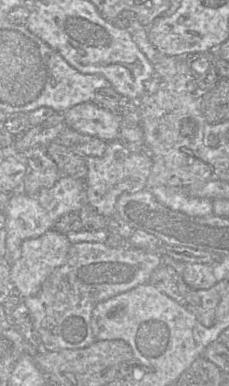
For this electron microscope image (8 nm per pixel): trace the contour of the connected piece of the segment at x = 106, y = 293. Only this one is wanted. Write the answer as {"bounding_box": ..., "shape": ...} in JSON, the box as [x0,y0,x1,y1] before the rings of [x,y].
{"bounding_box":[23,242,162,351],"shape":[[[98,242],[71,244],[66,262],[47,277],[35,295],[23,298],[30,311],[31,322],[42,339],[42,350],[56,351],[90,346],[96,341],[91,328],[91,314],[95,306],[101,301],[147,283],[152,272],[162,264],[160,255],[138,248],[117,248]]]}

